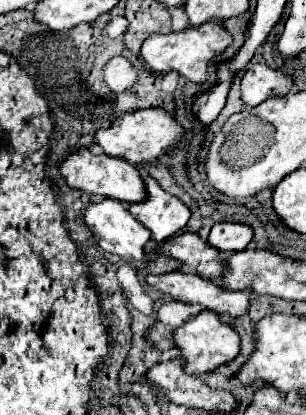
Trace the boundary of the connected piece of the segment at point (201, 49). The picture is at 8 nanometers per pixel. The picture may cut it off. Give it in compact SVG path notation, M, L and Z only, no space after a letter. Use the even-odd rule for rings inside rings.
M205 22L197 28L187 28L183 32L171 32L171 34L153 34L149 36L141 46L141 60L147 64L151 72L169 72L175 70L181 76L185 76L189 82L205 82L207 78L207 66L215 60L219 52L223 52L231 42L231 34L217 22Z

